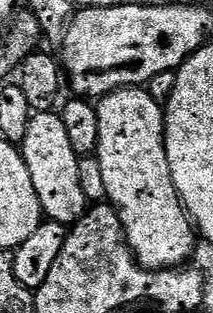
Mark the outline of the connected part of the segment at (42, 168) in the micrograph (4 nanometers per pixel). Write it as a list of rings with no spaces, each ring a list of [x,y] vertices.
[[[57,111],[36,112],[28,122],[28,134],[24,134],[24,142],[20,145],[24,162],[28,166],[28,174],[32,176],[32,186],[36,186],[36,198],[40,198],[42,215],[47,221],[72,226],[83,216],[88,207],[84,198],[84,190],[80,190],[80,166],[76,150],[72,150],[72,142],[64,131],[64,122]]]

